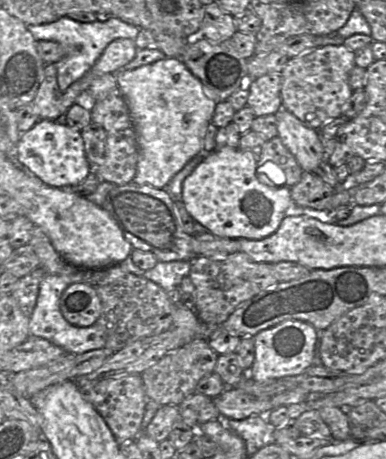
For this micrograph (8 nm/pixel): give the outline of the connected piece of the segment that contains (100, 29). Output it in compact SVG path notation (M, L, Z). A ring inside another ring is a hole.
M64 16L51 23L26 25L26 27L37 41L55 41L64 47L65 56L56 62L58 86L62 92L88 73L107 45L116 39L132 39L135 41L138 50L147 48L158 49L158 42L153 42L153 35L149 30L139 29L116 17L112 17L107 21L96 20L91 23L83 23Z

